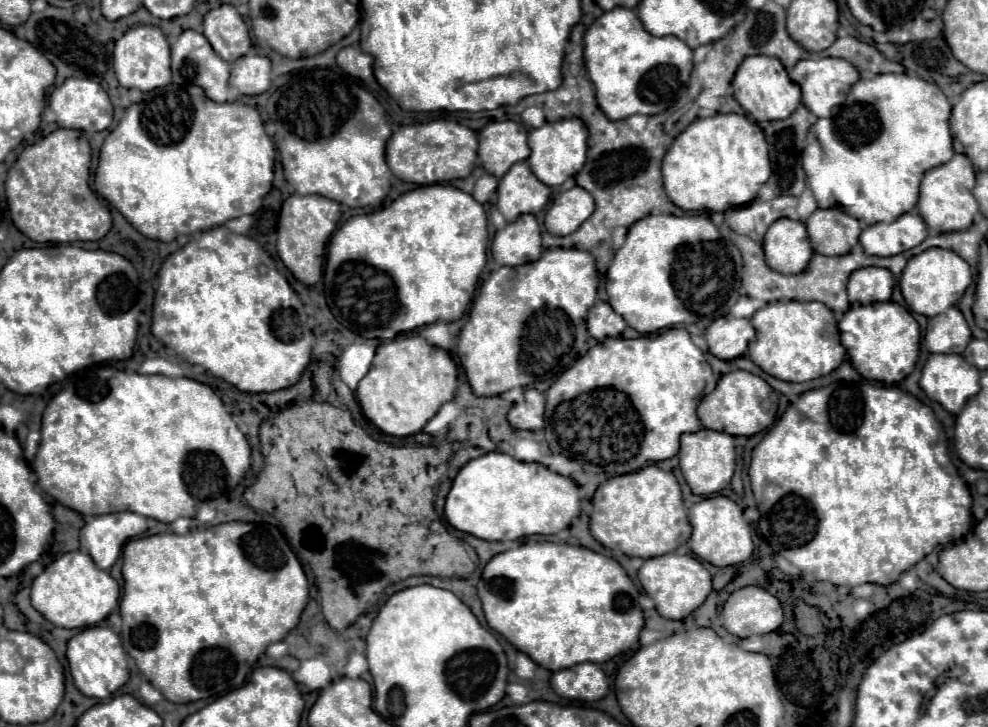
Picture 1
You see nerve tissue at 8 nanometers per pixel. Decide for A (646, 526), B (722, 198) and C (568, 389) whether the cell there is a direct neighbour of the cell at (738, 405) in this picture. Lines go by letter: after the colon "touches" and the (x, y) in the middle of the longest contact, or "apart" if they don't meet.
A: apart
B: apart
C: touches (699, 404)

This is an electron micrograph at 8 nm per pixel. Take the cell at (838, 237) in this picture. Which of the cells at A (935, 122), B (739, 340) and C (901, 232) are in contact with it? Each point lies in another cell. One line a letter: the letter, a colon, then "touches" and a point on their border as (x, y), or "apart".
A: touches (845, 213)
B: apart
C: touches (859, 236)

